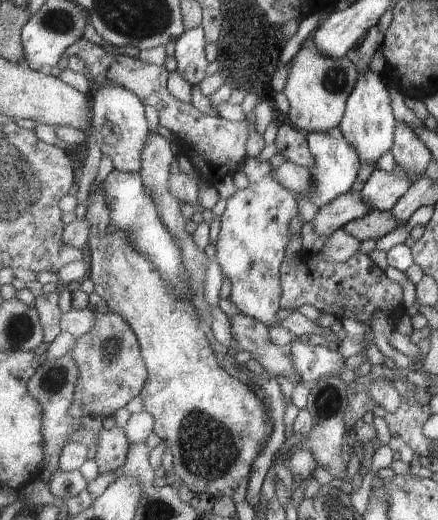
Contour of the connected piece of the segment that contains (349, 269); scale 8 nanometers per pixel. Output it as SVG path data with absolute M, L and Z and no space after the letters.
M361 250L351 260L344 263L331 262L323 251L310 254L302 251L296 257L283 261L281 280L282 297L280 301L283 309L297 310L305 304L310 304L335 325L342 319L350 318L369 325L375 318L377 310L383 310L391 317L392 312L398 310L399 306L403 306L403 286L399 282L387 278L387 274L369 258L367 253L363 253Z

